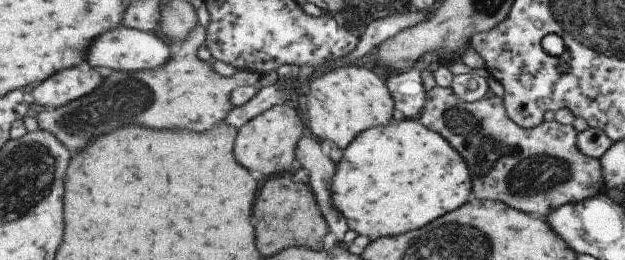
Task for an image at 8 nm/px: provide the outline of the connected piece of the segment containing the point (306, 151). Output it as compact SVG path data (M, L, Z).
M314 135L303 137L297 145L297 164L309 171L309 183L316 195L320 211L324 212L330 232L335 235L337 243L342 244L345 233L350 229L345 215L333 203L331 185L336 165L331 161L326 148L327 146Z

